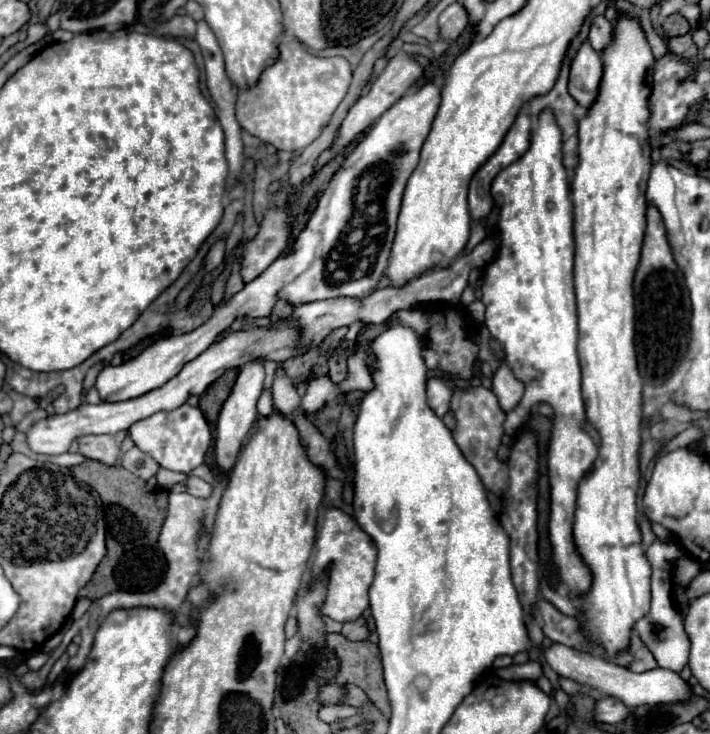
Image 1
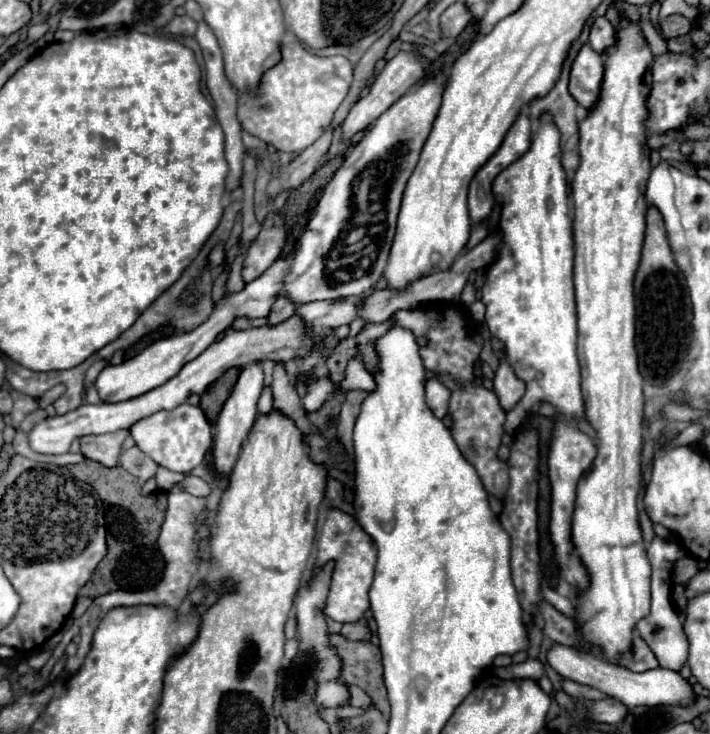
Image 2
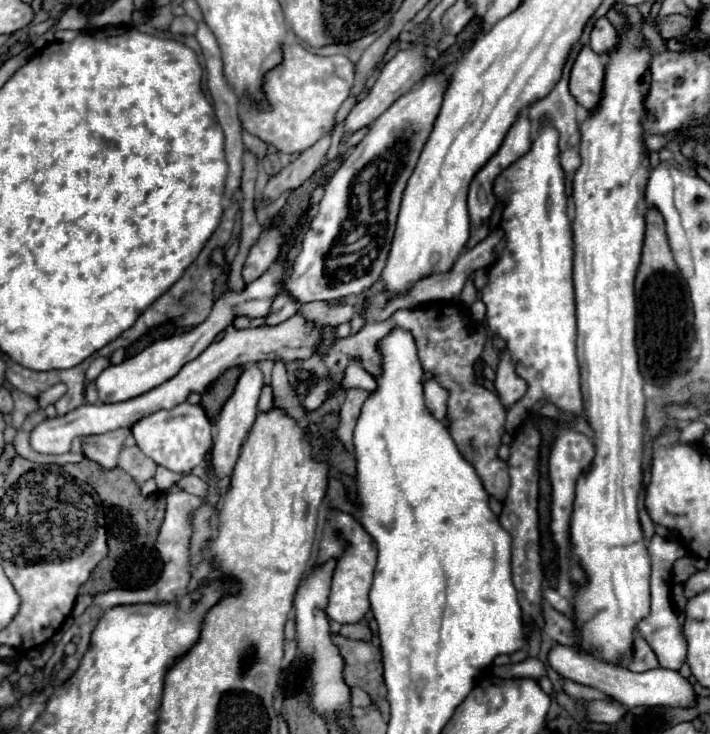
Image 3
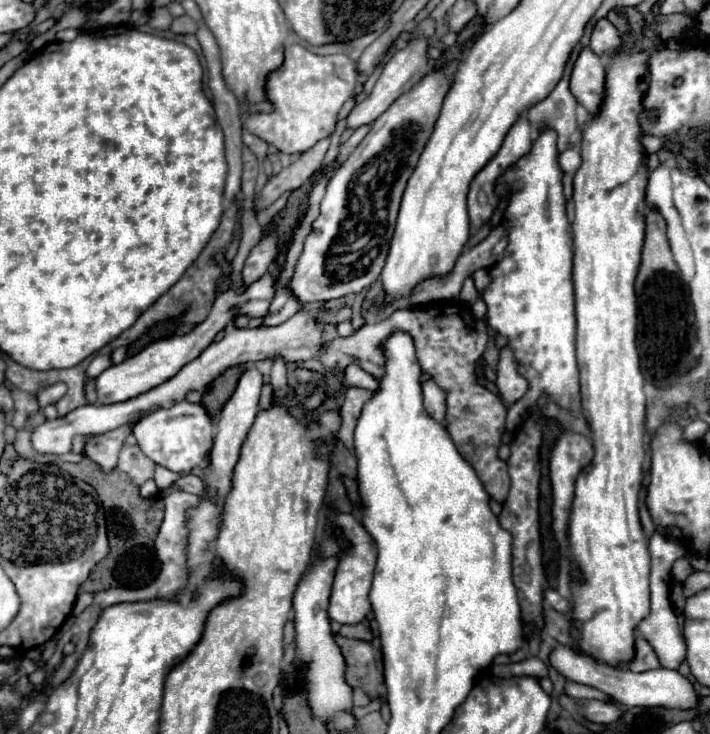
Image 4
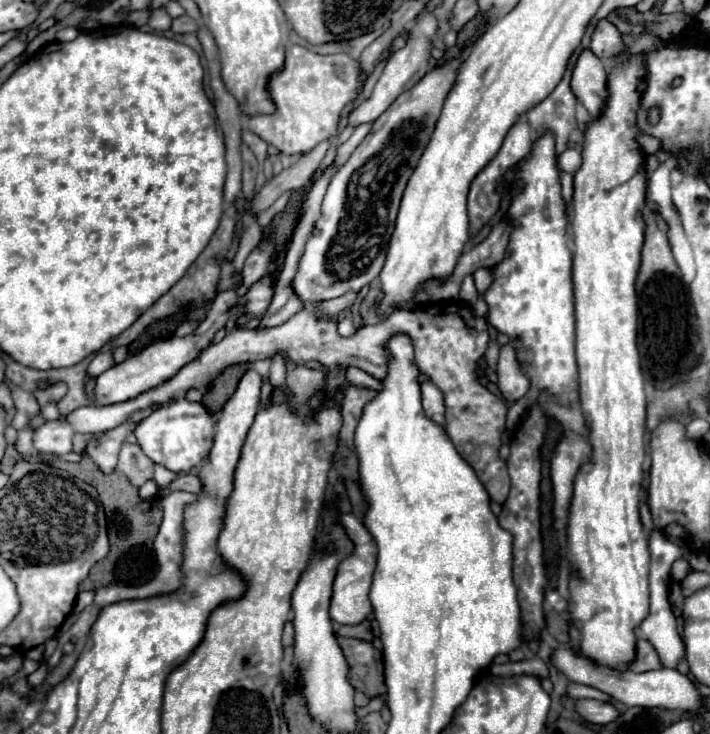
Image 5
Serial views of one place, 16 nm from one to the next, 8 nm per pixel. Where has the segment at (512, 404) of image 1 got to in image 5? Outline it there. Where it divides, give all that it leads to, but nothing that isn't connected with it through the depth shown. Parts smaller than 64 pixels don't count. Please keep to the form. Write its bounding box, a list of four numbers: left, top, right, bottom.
[498,344,530,404]

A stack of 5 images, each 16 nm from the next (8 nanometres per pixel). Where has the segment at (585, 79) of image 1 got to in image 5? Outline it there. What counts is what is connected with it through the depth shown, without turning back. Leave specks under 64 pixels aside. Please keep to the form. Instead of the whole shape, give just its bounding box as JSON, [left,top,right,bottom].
[570,48,606,118]

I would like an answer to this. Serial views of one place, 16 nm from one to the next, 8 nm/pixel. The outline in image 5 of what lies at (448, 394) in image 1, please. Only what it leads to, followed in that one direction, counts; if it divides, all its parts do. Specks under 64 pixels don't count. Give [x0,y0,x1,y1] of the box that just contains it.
[422,380,444,424]

